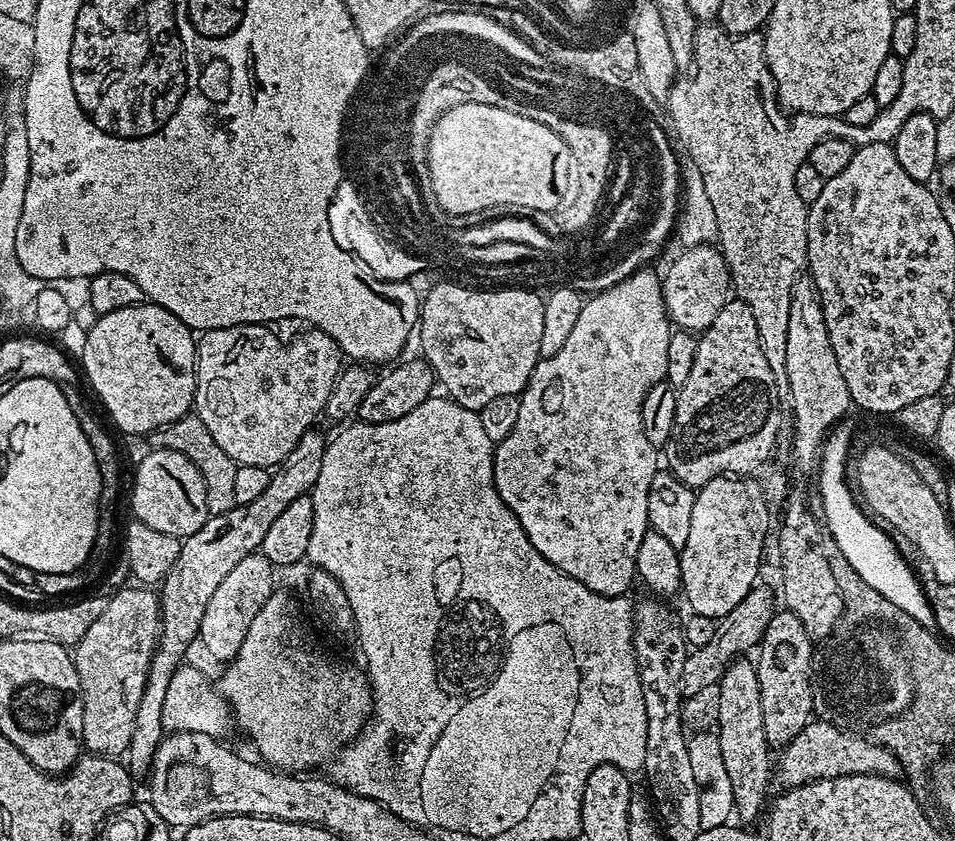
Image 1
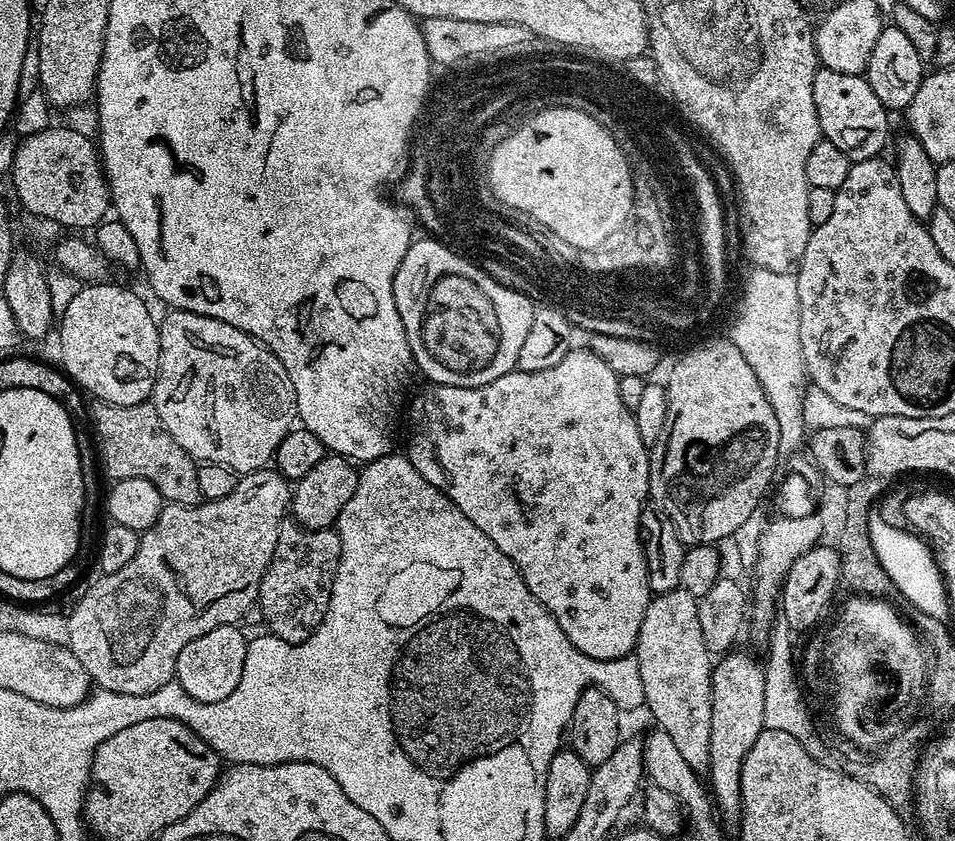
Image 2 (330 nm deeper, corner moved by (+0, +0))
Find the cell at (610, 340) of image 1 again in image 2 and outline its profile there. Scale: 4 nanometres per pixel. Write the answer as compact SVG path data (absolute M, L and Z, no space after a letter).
M574 350L570 354L566 354L566 358L562 358L562 362L558 362L558 366L550 366L550 370L538 370L537 372L513 370L507 372L505 376L490 382L484 388L455 388L445 384L428 386L425 392L420 392L413 398L412 409L408 412L408 449L406 449L406 455L409 462L414 466L414 470L418 470L418 474L422 474L422 478L426 478L426 482L430 482L430 486L434 486L440 492L445 492L450 498L450 502L454 502L454 506L458 506L458 510L462 510L462 514L466 514L466 518L470 518L470 522L474 522L474 526L478 526L478 530L482 530L482 534L486 534L486 538L490 538L490 542L494 542L494 546L498 546L498 550L502 550L502 554L506 554L506 558L510 558L514 562L514 566L518 566L518 570L522 574L530 594L534 594L534 598L538 598L538 602L542 602L542 606L556 619L558 626L577 650L594 659L622 659L624 656L633 655L636 639L638 638L638 630L642 626L642 618L646 614L646 606L650 599L648 567L644 557L644 542L640 539L640 515L650 500L650 485L648 482L650 478L650 466L648 465L650 448L649 445L642 442L642 438L638 434L638 426L636 425L633 409L628 408L622 402L620 377L606 362L602 362L602 358L598 358L598 354L594 354L590 350L583 351Z

